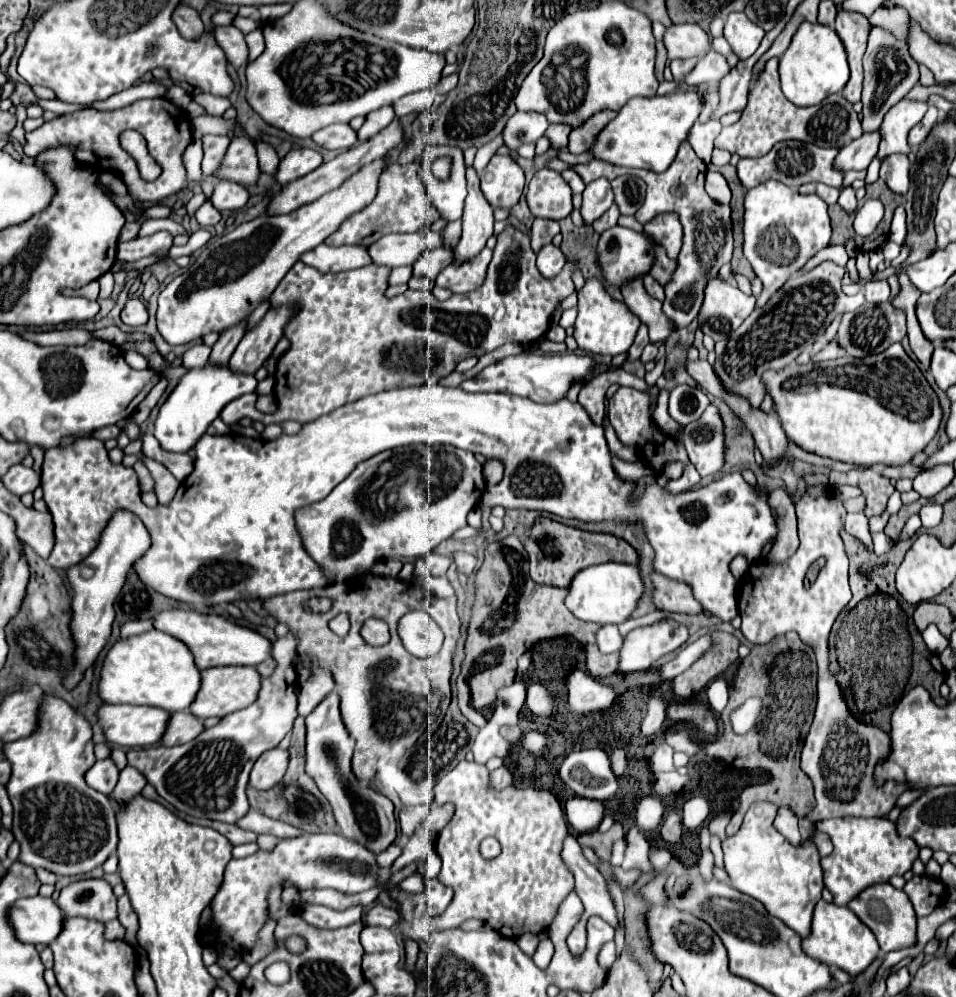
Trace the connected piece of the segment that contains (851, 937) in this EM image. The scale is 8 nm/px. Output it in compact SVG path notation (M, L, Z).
M822 899L814 907L810 935L802 939L802 947L804 947L804 953L810 955L812 959L840 967L842 971L850 973L852 977L858 975L860 971L864 971L880 953L880 947L876 945L872 931L868 931L868 927L864 927L864 923L860 923L856 919L856 915L852 911L848 911L848 907L838 907L834 903L826 903Z

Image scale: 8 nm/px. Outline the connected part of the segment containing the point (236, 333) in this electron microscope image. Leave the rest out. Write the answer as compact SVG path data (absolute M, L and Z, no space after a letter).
M244 319L244 321L240 321L238 325L234 325L234 327L230 327L230 329L224 329L222 333L220 333L220 337L218 337L218 341L214 343L214 347L212 347L212 355L210 355L210 363L214 363L214 365L226 365L228 361L230 361L230 355L234 353L234 349L236 349L236 345L240 343L240 339L244 337L244 333L246 333L246 325L248 325L248 321Z

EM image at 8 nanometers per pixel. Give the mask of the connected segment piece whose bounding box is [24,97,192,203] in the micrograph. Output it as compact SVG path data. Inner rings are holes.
M158 97L158 99L138 99L132 105L114 109L114 111L84 109L84 111L60 115L52 121L46 121L42 127L26 133L24 153L30 157L36 157L38 153L52 149L52 147L62 147L62 145L74 147L76 161L92 165L100 171L110 169L110 171L120 173L122 181L128 185L128 191L132 195L148 203L156 203L156 201L166 199L168 195L174 195L176 191L184 187L186 169L182 163L182 153L190 143L192 143L192 127L190 127L190 119L186 117L186 113L180 107L172 105L172 101L168 101L166 97ZM126 129L134 129L146 139L148 153L162 167L162 175L156 181L152 183L144 181L138 173L136 161L120 147L118 137Z

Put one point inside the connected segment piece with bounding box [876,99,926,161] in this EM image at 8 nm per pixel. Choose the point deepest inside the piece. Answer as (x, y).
(900, 119)

